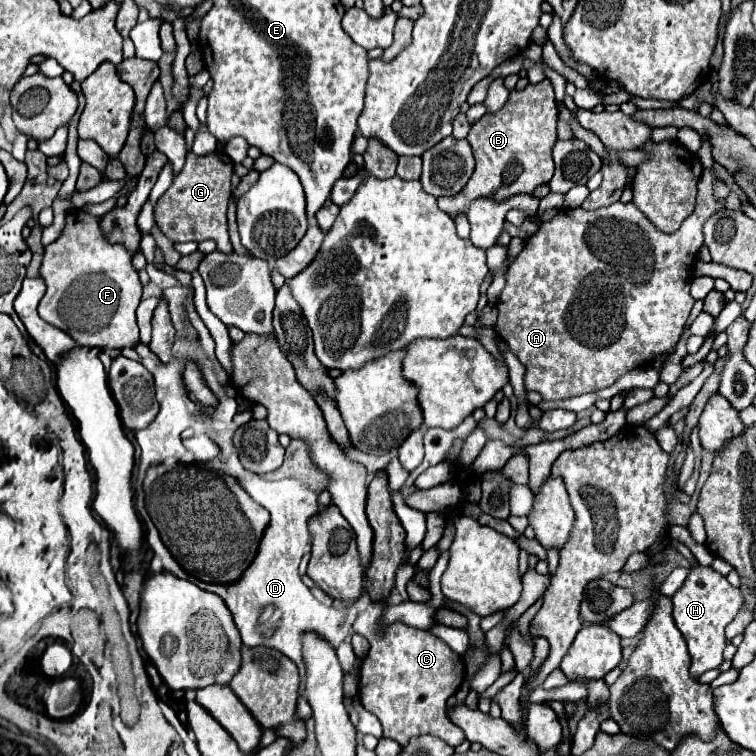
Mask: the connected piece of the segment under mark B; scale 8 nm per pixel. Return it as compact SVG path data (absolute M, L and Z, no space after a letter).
M550 80L528 84L524 90L512 90L508 104L500 112L484 114L472 124L466 140L472 146L476 168L464 190L458 196L438 198L440 210L450 218L468 210L468 204L476 198L492 196L496 202L512 198L516 194L532 194L540 184L548 184L554 174L552 144L556 142L558 106Z

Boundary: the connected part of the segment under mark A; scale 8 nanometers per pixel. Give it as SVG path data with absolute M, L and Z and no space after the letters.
M704 170L702 172L702 178L698 182L698 200L696 200L696 210L692 216L688 216L684 222L682 222L682 230L676 230L674 234L664 234L660 232L638 208L634 202L628 202L628 204L622 204L622 202L616 202L612 206L606 206L606 208L598 208L598 210L582 210L582 208L566 208L566 210L560 210L550 222L542 222L540 224L540 230L526 240L526 246L524 250L516 256L514 264L508 266L508 272L506 272L506 286L502 290L502 296L496 304L498 308L498 322L494 326L496 334L508 342L510 350L516 354L516 358L526 366L526 374L524 374L524 388L526 392L540 392L544 396L544 400L564 400L564 398L572 398L572 396L578 396L578 394L586 394L586 392L598 392L602 388L608 388L612 386L622 374L634 370L634 368L640 368L640 366L650 366L654 358L662 356L662 354L668 354L676 348L678 340L680 340L680 334L682 334L682 328L690 316L690 310L694 306L694 298L690 296L690 282L692 282L692 270L690 266L696 262L696 254L704 242L704 236L702 236L702 226L704 222L718 210L724 208L724 202L718 204L714 200L714 192L712 192L712 186L714 186L714 176L710 174L710 170Z

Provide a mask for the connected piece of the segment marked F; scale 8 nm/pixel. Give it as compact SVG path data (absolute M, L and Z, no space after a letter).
M70 210L66 224L50 246L40 266L40 278L46 284L46 294L38 304L38 314L52 326L70 334L78 346L90 348L90 356L116 350L113 359L124 348L138 344L136 308L142 296L138 272L132 266L132 254L122 244L110 244L100 228L100 218Z

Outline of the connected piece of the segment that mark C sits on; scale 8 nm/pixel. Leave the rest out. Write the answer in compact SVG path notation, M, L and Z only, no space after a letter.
M370 602L370 606L356 618L354 632L370 642L370 652L362 660L358 694L362 706L372 712L384 730L384 738L396 740L404 746L412 736L434 734L450 746L464 742L464 732L456 728L446 716L446 700L460 688L464 680L464 660L450 650L446 642L434 634L406 624L392 624L382 636L376 636L378 620L386 604Z

